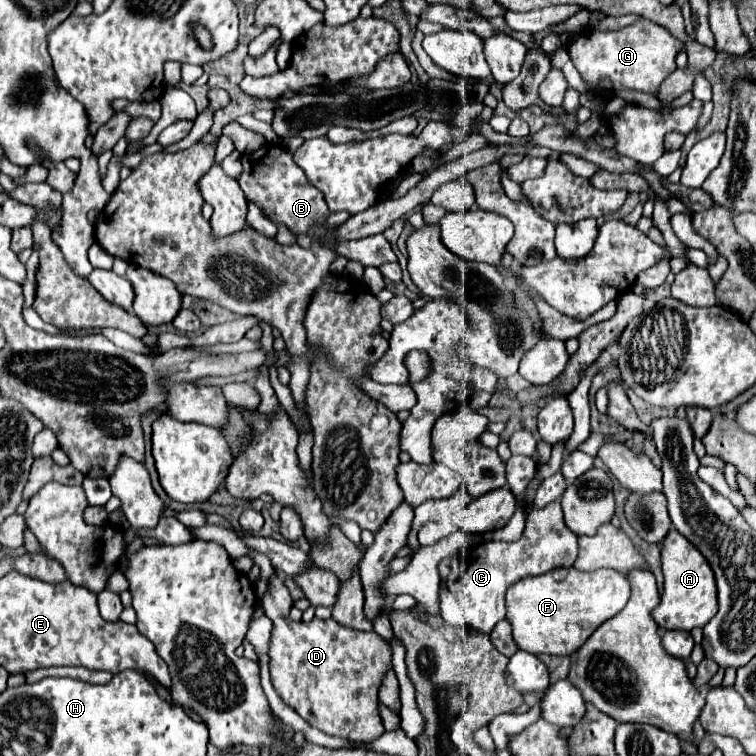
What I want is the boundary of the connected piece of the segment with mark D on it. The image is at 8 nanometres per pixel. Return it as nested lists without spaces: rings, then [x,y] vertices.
[[[274,575],[270,591],[260,599],[266,617],[272,619],[272,641],[270,641],[270,679],[280,695],[280,699],[290,705],[302,719],[306,719],[312,727],[320,729],[326,735],[332,737],[344,737],[348,741],[360,741],[360,743],[372,743],[384,733],[382,719],[378,715],[378,687],[384,677],[384,673],[392,665],[392,649],[390,645],[378,637],[378,633],[358,633],[354,629],[344,629],[344,625],[338,625],[334,619],[322,621],[314,617],[310,623],[294,623],[288,617],[288,611],[292,607],[292,599],[288,589],[282,585],[282,581]]]

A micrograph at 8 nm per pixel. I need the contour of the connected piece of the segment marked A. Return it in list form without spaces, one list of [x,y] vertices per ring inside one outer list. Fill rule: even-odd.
[[[670,529],[670,533],[662,541],[662,571],[664,571],[664,595],[660,599],[660,605],[652,611],[654,621],[660,629],[694,629],[706,625],[710,617],[718,611],[716,605],[716,583],[714,573],[708,565],[708,561],[698,553],[686,537],[682,537],[676,529]]]

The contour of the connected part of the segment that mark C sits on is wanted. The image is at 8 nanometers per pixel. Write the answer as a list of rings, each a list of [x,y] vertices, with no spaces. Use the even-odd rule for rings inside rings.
[[[554,501],[542,509],[532,507],[526,519],[524,535],[514,543],[504,541],[488,541],[472,551],[468,551],[466,559],[460,563],[458,559],[458,573],[452,581],[448,581],[448,589],[456,595],[460,609],[464,609],[466,623],[480,631],[490,633],[494,625],[504,619],[504,593],[506,589],[528,577],[528,575],[542,575],[558,567],[570,567],[578,553],[578,537],[570,533],[562,519],[560,501]]]

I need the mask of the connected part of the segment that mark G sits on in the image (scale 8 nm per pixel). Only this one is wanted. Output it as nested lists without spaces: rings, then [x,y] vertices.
[[[642,19],[618,31],[580,31],[566,51],[592,91],[600,89],[602,79],[610,79],[612,85],[616,85],[616,91],[634,89],[656,95],[662,81],[676,71],[674,59],[682,47],[684,45],[672,37],[666,27]]]

